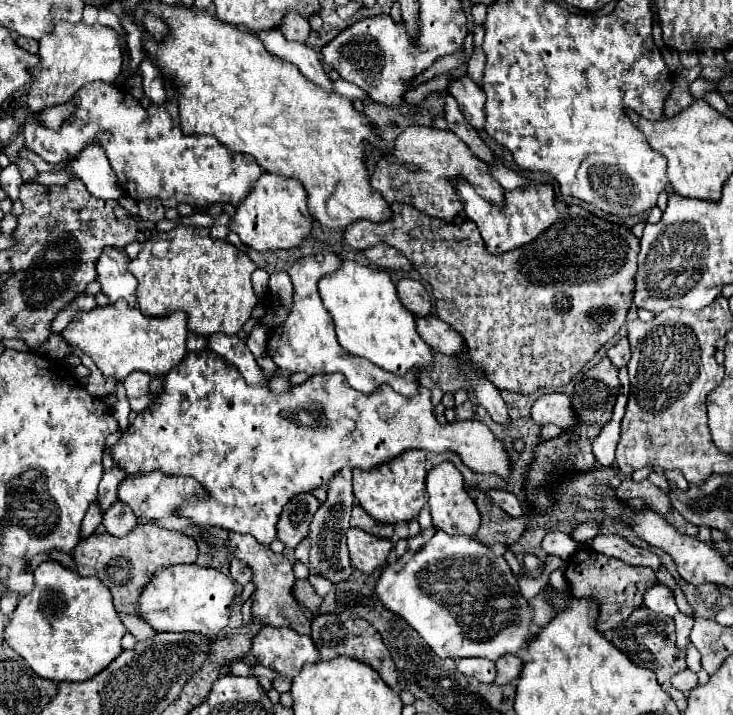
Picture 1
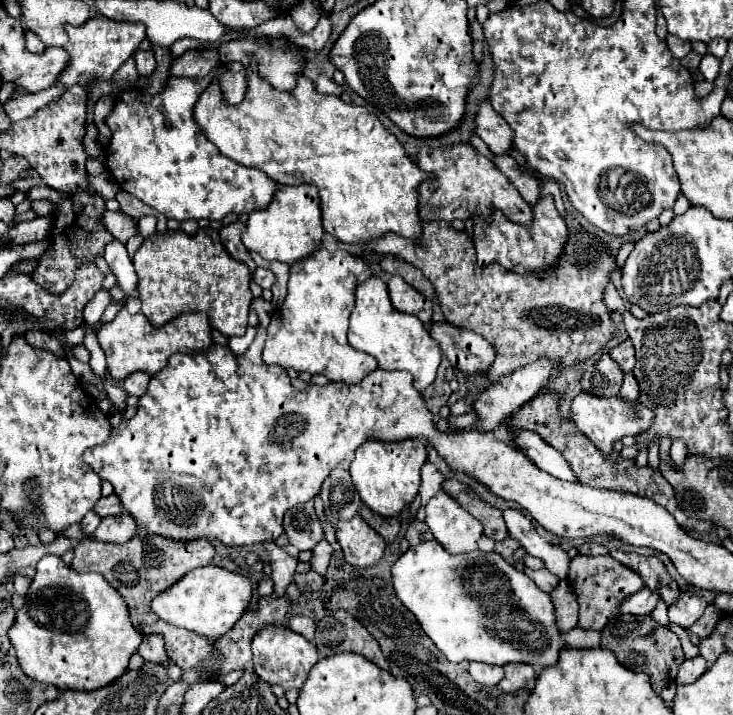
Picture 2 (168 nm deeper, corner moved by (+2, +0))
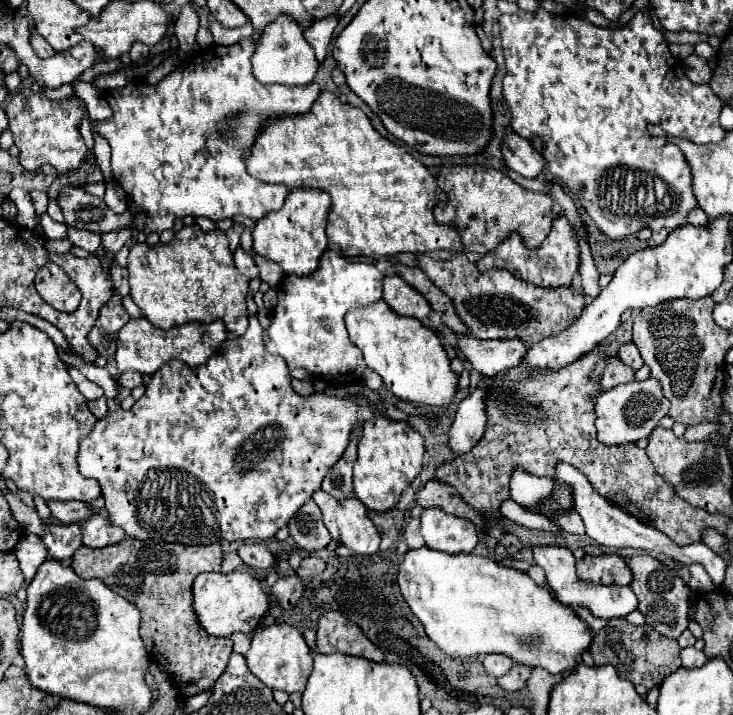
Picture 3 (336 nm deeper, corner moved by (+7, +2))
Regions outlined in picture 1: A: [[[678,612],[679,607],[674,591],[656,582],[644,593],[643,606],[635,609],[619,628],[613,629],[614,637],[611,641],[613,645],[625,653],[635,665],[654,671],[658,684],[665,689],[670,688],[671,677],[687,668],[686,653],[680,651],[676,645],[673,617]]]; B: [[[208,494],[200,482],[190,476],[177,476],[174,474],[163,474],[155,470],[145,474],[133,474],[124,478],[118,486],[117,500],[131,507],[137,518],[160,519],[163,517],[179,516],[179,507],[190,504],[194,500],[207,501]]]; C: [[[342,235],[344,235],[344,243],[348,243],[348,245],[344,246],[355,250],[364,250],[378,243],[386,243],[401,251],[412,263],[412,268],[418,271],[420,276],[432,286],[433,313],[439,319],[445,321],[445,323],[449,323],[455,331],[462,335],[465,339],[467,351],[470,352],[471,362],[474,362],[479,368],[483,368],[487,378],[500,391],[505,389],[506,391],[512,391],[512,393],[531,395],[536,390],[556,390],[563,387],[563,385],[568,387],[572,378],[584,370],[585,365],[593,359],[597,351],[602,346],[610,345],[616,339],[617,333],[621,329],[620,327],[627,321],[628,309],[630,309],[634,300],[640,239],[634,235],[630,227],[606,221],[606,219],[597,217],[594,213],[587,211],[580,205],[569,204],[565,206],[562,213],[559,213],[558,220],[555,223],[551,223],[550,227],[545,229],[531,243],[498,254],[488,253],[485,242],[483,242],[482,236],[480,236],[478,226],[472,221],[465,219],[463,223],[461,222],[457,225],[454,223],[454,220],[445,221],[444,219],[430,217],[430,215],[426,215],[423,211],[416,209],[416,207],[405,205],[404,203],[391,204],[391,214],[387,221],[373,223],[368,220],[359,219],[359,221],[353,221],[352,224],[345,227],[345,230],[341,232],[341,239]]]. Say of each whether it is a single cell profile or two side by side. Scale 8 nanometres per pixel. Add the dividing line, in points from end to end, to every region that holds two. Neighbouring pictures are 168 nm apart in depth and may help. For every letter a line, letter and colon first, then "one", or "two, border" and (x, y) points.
A: two, border (643, 606), (658, 613), (672, 618)
B: one
C: one

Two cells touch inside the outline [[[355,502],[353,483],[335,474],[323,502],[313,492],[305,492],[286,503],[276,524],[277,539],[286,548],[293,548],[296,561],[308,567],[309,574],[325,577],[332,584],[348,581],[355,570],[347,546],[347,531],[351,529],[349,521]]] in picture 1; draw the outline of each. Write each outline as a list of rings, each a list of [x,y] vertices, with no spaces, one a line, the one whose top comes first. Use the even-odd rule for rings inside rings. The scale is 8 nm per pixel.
[[[335,474],[329,482],[327,497],[316,510],[309,526],[309,534],[293,548],[296,561],[308,567],[309,574],[325,577],[332,584],[338,584],[348,581],[354,573],[355,568],[347,546],[347,531],[351,529],[349,521],[355,502],[353,483],[345,481],[340,474]]]
[[[313,492],[294,496],[282,508],[276,524],[277,539],[286,548],[295,548],[309,534],[309,526],[321,502]]]

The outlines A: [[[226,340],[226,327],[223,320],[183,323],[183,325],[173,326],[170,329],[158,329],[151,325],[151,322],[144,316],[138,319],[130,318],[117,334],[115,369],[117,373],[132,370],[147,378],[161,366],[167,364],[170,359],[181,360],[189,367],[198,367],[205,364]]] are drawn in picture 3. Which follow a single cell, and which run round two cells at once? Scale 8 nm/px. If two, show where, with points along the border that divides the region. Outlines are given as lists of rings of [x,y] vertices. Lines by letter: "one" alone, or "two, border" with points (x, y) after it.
A: one

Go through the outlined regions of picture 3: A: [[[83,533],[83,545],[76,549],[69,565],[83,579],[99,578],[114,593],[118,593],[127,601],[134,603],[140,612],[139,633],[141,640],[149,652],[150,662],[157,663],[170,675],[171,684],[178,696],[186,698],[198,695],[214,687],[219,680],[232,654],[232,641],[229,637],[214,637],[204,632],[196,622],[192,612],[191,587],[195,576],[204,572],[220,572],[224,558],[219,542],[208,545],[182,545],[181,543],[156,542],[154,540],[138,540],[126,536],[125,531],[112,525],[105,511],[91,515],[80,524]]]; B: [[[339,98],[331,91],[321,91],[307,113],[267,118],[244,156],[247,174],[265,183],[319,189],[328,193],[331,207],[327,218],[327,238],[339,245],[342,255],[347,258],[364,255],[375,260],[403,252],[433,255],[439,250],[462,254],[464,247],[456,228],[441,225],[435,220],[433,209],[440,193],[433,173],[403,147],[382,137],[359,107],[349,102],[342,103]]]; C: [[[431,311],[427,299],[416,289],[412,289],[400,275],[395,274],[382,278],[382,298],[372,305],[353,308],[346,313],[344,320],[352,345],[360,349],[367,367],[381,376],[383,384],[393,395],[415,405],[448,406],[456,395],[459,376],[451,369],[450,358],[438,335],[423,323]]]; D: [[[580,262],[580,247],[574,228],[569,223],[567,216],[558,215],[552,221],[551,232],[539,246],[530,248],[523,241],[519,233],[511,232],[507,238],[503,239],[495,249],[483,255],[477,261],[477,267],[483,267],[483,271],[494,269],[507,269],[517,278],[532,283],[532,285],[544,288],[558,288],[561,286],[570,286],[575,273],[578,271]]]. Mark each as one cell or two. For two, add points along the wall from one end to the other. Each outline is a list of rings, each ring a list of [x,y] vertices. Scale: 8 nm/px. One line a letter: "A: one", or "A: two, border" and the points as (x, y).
A: two, border (126, 537), (119, 542), (101, 547), (83, 545)
B: one
C: two, border (382, 297), (396, 312), (406, 316), (414, 316), (422, 322)
D: one

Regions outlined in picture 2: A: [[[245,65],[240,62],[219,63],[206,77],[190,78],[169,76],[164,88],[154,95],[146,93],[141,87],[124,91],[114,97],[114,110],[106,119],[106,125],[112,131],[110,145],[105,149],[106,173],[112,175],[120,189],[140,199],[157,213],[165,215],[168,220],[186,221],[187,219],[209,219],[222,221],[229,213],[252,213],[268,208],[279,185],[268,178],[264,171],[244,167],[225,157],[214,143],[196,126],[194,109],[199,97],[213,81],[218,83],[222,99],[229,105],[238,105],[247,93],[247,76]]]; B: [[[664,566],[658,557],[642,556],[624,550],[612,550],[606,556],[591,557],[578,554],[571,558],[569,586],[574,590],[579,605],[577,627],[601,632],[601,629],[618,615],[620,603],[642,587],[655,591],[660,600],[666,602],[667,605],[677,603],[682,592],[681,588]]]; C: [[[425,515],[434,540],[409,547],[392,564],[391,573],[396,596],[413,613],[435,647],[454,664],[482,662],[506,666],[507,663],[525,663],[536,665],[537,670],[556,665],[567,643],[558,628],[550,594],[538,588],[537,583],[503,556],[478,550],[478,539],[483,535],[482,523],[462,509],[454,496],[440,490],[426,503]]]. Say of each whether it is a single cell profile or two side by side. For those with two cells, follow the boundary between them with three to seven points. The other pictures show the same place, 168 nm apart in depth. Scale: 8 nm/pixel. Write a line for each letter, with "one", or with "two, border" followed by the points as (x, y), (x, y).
A: one
B: two, border (608, 554), (631, 568), (640, 577), (645, 586)
C: two, border (434, 540), (451, 553), (477, 550)

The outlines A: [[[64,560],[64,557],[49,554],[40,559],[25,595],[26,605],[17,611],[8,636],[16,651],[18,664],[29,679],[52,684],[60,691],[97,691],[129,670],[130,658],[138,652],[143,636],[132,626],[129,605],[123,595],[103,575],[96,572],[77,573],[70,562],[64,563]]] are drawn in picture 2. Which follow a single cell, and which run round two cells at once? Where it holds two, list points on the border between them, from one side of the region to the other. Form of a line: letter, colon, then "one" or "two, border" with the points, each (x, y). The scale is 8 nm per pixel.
A: one

